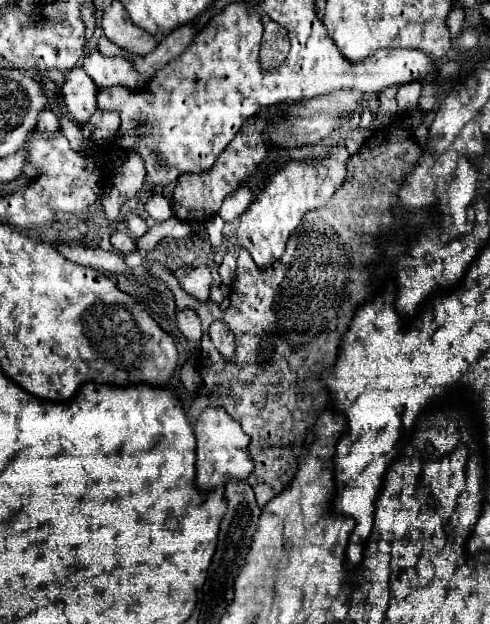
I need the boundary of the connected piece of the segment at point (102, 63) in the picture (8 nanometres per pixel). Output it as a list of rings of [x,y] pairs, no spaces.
[[[93,51],[85,57],[85,71],[99,89],[123,85],[135,91],[135,89],[147,89],[147,83],[149,83],[149,77],[137,73],[129,59],[107,57],[99,51]]]

